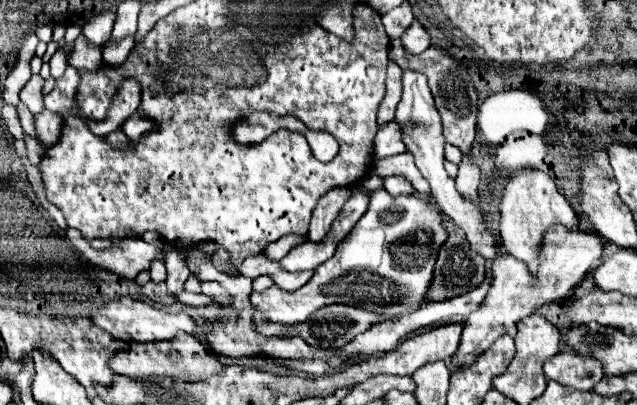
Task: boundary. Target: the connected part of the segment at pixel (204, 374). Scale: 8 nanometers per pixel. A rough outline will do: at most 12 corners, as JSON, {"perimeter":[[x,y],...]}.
{"perimeter":[[186,332],[128,342],[110,370],[130,378],[206,380],[224,366]]}

